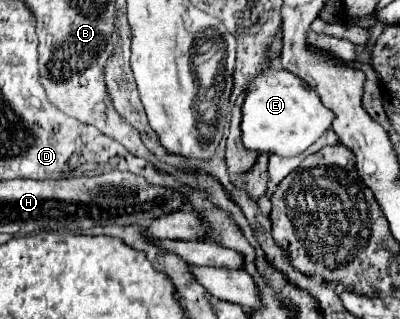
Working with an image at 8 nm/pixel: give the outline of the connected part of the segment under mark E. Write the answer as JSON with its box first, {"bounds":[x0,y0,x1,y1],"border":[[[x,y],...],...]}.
{"bounds":[242,68,332,158],"border":[[[268,68],[256,76],[252,90],[242,104],[242,144],[246,150],[260,154],[278,154],[292,158],[312,146],[332,124],[332,112],[324,108],[320,96],[302,86],[302,80],[284,68]]]}

